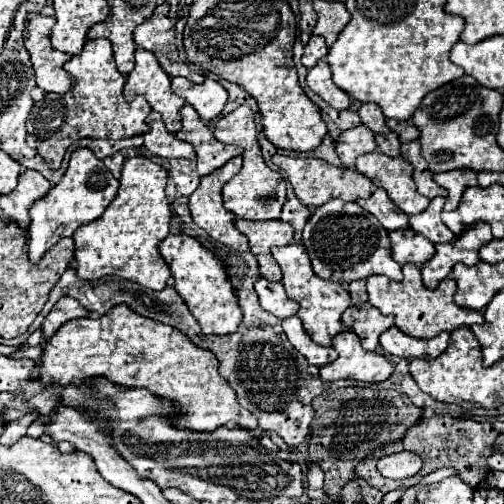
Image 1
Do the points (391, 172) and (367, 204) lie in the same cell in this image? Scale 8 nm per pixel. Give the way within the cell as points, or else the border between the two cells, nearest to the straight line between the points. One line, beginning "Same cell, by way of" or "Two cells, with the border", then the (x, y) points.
Two cells, with the border (376, 188), (387, 191), (391, 201), (410, 218)

